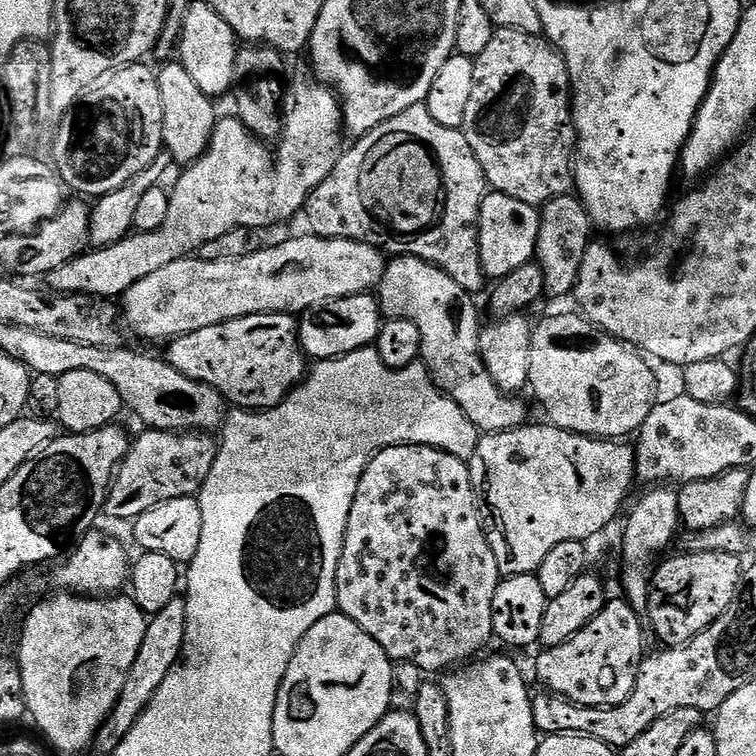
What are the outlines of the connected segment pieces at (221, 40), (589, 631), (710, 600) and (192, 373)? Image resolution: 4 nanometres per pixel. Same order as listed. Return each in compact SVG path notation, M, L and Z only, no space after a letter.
M207 2L189 3L188 12L184 16L184 24L180 27L180 43L178 60L184 65L186 74L194 78L198 90L206 95L219 98L227 97L235 84L234 62L238 51L238 41L234 30L216 13Z
M609 599L604 609L578 634L574 634L574 638L562 642L562 646L544 648L541 651L541 656L536 660L536 676L544 683L541 685L552 695L566 698L572 704L581 704L587 708L624 704L634 690L640 663L644 661L646 655L643 627L645 628L645 625L642 623L641 615L628 605L627 600Z
M690 552L679 555L669 555L669 560L653 571L650 586L646 620L650 628L652 623L657 638L664 646L689 644L732 605L742 587L741 557L729 552Z
M267 312L234 318L218 326L206 326L177 336L167 345L166 359L174 370L186 374L186 378L210 385L237 409L276 408L296 385L304 381L310 368L296 320L292 314Z

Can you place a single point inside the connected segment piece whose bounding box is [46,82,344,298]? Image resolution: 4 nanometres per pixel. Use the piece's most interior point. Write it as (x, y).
(235, 184)

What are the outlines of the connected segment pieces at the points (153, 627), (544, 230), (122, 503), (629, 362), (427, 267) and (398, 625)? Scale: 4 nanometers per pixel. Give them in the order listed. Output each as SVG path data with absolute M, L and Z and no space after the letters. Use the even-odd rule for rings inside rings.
M183 598L172 600L170 606L151 613L146 634L142 638L142 646L138 646L134 666L122 686L122 694L116 699L111 714L104 719L104 724L96 734L94 744L97 749L100 747L104 754L111 754L120 745L120 740L126 738L134 722L138 722L138 718L148 708L148 703L154 698L158 686L162 686L165 678L180 663L185 634L186 602Z
M572 194L554 198L539 209L539 214L540 237L536 243L536 256L544 272L544 291L549 297L571 297L576 290L578 270L582 270L582 258L593 239L593 222L582 201Z
M144 430L140 437L131 441L126 458L112 481L112 487L108 490L108 501L104 503L102 512L112 520L125 520L131 522L146 510L166 502L170 498L182 498L183 496L196 496L200 487L206 482L210 470L216 461L218 451L217 441L208 434L195 432L158 432Z
M572 312L565 316L548 316L541 324L537 323L533 327L528 379L530 392L540 399L541 406L548 411L547 419L555 427L565 428L567 432L595 436L601 440L628 438L628 435L631 437L639 433L658 403L656 376L651 368L653 365L632 345L600 331L583 316Z
M413 256L387 261L378 285L380 310L385 317L409 320L422 334L420 355L435 385L474 422L481 433L505 432L529 423L528 408L515 395L503 392L490 378L480 357L482 323L473 297L438 266Z
M399 444L393 448L381 448L379 452L373 456L372 461L366 466L366 470L362 474L362 478L358 482L358 490L354 494L354 506L350 506L350 518L346 522L346 534L344 535L344 545L342 546L342 554L338 562L338 570L336 571L336 606L344 615L351 618L354 622L358 622L358 626L362 626L362 630L366 630L366 634L370 634L370 638L374 638L374 642L378 642L378 646L382 646L382 650L388 659L401 664L413 664L418 666L421 672L425 674L436 674L432 672L443 673L445 670L452 670L461 662L468 662L477 654L483 653L484 647L488 644L488 639L493 639L492 631L492 615L494 614L494 594L498 590L501 582L500 571L498 570L498 562L494 558L494 550L488 541L485 521L482 519L482 504L478 499L478 488L472 485L472 472L468 469L469 465L465 461L459 460L454 454L443 452L441 448L431 448L430 446L422 446L421 444Z

